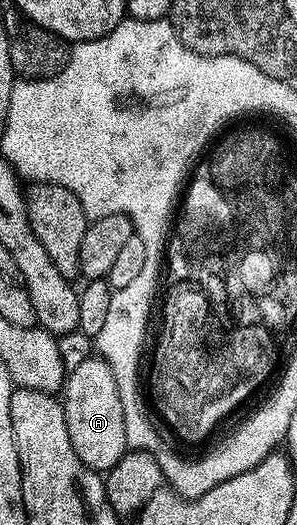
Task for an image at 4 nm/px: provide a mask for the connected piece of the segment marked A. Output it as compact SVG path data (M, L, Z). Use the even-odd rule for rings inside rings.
M90 355L79 366L68 370L64 393L65 418L75 455L79 455L79 459L83 459L83 463L96 473L108 473L127 452L127 431L123 431L123 403L119 400L119 387L115 387L115 375L105 358Z

